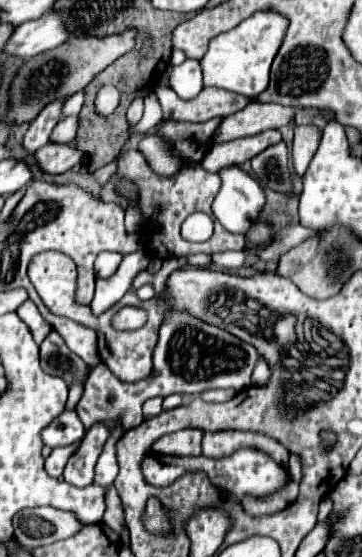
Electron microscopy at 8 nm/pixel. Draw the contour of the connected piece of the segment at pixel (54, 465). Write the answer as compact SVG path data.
M78 444L66 446L66 448L54 448L50 452L50 456L46 458L46 472L50 476L54 476L54 478L60 478L62 476L62 470L64 470L64 466L68 462L68 458L74 454L76 448L78 448Z

